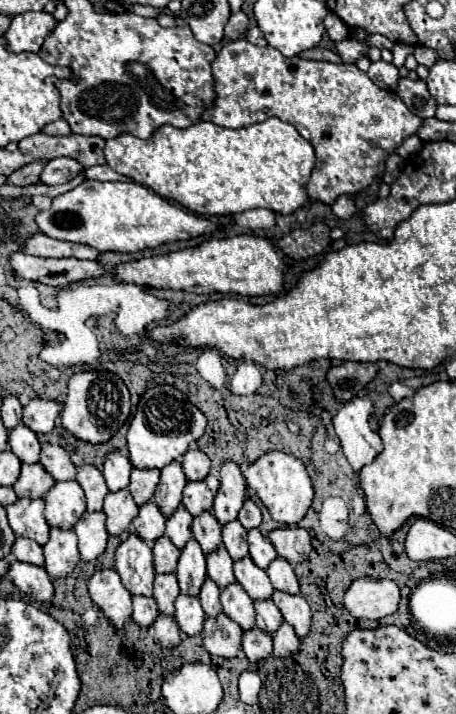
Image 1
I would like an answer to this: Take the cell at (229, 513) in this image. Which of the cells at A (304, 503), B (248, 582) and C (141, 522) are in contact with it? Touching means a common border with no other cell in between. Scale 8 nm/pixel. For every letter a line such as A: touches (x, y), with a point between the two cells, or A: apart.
A: touches (244, 479)
B: apart
C: apart

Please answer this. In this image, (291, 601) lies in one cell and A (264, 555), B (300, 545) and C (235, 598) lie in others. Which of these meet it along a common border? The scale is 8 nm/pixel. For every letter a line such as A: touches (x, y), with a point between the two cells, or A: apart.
A: apart
B: apart
C: apart

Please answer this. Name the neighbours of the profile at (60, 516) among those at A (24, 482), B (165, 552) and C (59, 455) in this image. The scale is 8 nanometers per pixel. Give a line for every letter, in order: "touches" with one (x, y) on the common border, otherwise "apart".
A: touches (48, 490)
B: apart
C: touches (64, 480)

